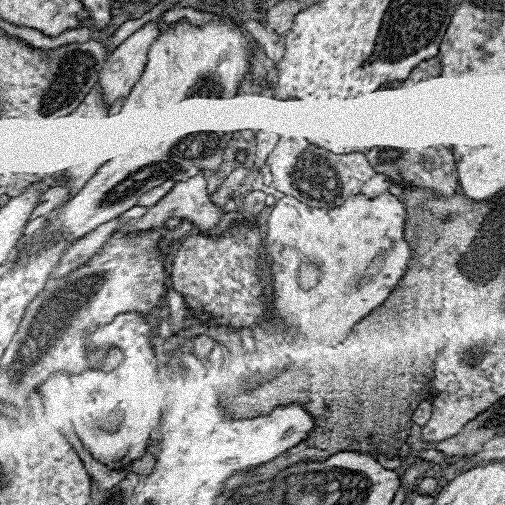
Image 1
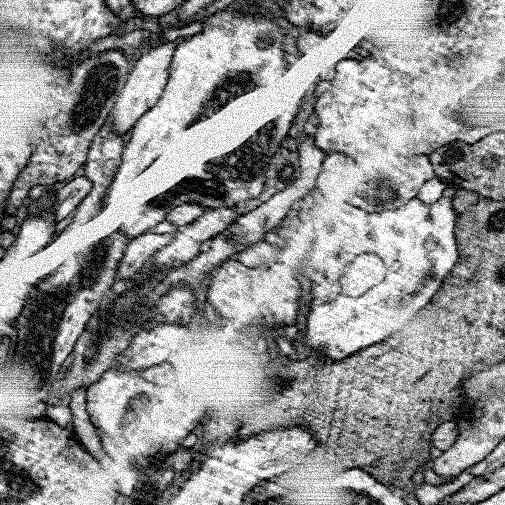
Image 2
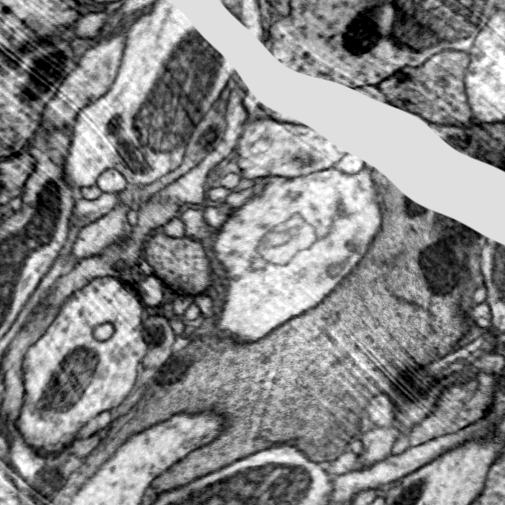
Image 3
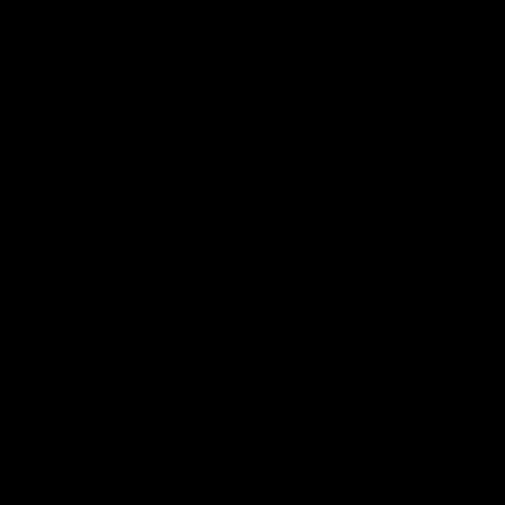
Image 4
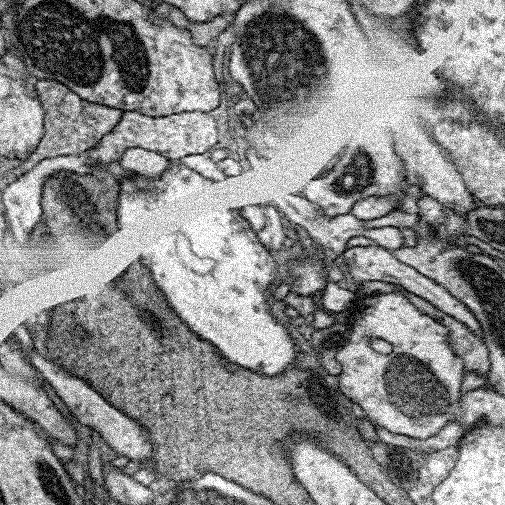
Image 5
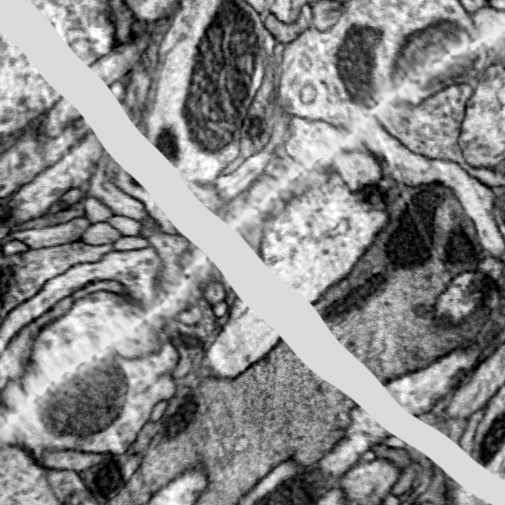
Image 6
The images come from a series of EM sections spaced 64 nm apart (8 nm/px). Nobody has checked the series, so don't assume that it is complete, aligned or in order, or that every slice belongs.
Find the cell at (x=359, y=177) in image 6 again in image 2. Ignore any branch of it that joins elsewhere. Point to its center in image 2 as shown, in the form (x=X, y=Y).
(x=434, y=189)

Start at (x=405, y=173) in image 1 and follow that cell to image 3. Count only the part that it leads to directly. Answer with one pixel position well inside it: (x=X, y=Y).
(x=435, y=92)

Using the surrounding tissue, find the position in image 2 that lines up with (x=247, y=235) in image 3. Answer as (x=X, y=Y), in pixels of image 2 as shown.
(x=330, y=262)

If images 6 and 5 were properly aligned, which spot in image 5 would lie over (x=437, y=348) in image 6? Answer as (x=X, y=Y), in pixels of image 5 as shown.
(x=99, y=387)

